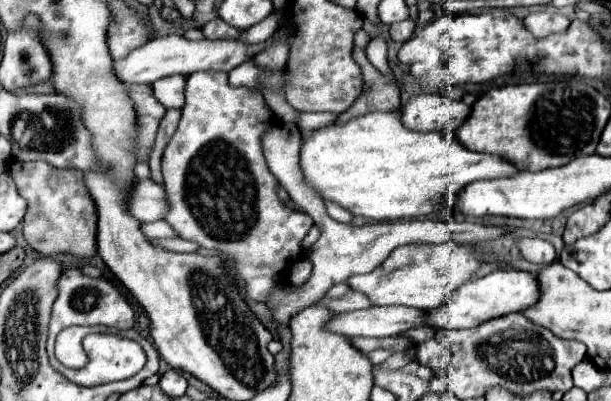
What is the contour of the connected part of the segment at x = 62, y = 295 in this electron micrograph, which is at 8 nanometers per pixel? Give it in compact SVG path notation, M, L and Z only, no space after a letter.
M67 268L59 278L59 296L53 304L53 314L51 314L51 324L49 324L47 354L49 354L51 366L57 372L61 372L65 378L69 378L73 384L81 384L81 370L71 370L71 368L65 368L63 364L55 364L53 344L55 344L57 334L69 326L91 326L91 324L105 324L119 330L127 330L133 326L133 322L135 322L133 308L111 282L107 282L105 278L91 278L83 274L79 268Z

